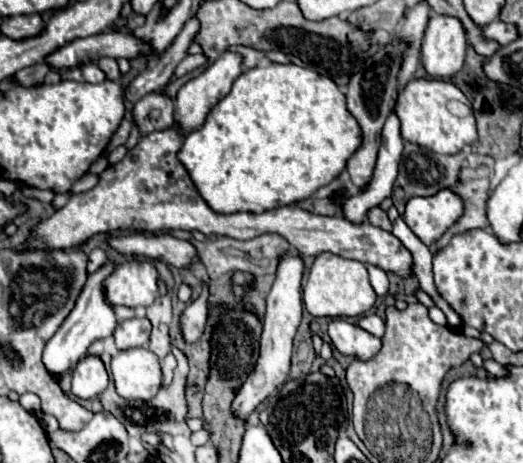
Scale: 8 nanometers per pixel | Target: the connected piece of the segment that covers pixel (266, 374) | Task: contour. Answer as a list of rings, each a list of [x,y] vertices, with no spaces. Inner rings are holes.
[[[288,252],[280,260],[276,282],[266,300],[266,314],[262,320],[264,332],[262,332],[262,340],[260,340],[260,356],[258,356],[252,372],[248,374],[246,382],[236,392],[234,402],[232,402],[232,414],[242,422],[246,422],[248,416],[256,410],[256,406],[260,402],[264,402],[270,394],[274,394],[278,388],[282,388],[290,378],[292,340],[294,340],[294,334],[296,334],[300,318],[302,318],[302,288],[300,288],[302,272],[304,272],[304,264],[298,256],[292,256]]]

